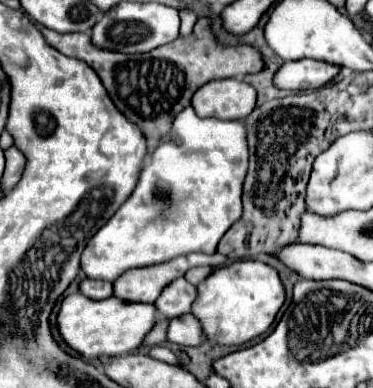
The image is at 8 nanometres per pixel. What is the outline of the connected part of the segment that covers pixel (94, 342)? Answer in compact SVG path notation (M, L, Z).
M81 293L67 295L61 301L61 309L57 315L57 329L63 341L87 361L103 359L103 357L111 359L111 357L131 353L141 345L143 337L153 325L155 325L155 305L125 303L119 301L117 297L93 301Z

